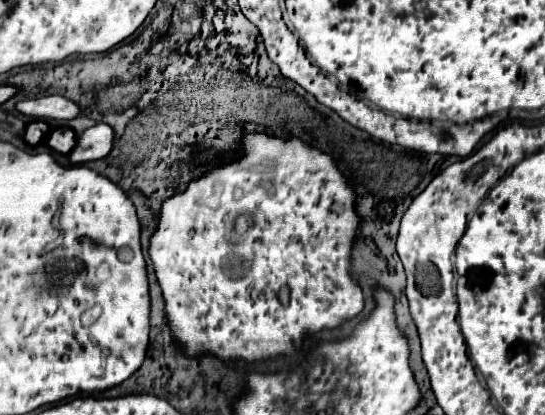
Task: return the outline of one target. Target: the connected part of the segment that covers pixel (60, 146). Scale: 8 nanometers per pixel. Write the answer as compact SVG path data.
M55 127L47 137L47 145L65 155L73 151L75 143L77 143L77 133L69 127Z

